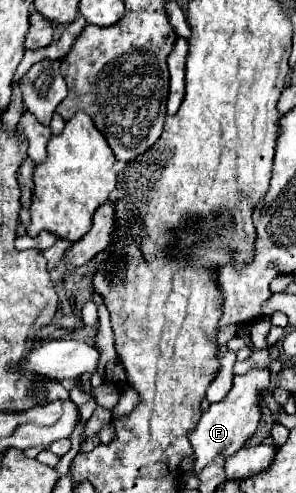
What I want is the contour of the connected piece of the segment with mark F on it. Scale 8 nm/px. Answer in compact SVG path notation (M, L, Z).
M250 370L244 376L234 376L234 386L228 392L228 396L220 402L214 402L208 406L208 410L202 412L196 428L190 432L190 444L194 448L194 472L200 474L208 462L212 462L216 456L222 456L228 460L234 456L240 448L248 444L248 440L254 436L258 420L260 420L260 392L266 390L270 384L270 372L268 370Z

